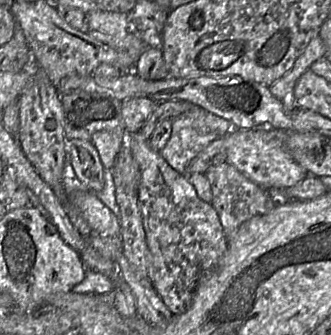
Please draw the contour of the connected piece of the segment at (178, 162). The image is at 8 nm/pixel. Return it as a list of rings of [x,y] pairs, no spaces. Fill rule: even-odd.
[[[196,107],[172,119],[172,131],[161,156],[175,171],[186,174],[190,162],[212,141],[227,136],[233,125]]]

